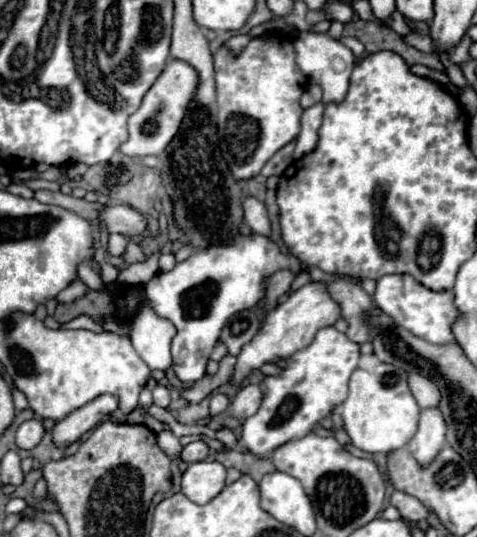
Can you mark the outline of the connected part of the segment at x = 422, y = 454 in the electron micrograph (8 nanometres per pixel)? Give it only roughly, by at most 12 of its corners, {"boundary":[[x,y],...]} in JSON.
{"boundary":[[423,409],[407,449],[427,465],[445,445],[445,419]]}

